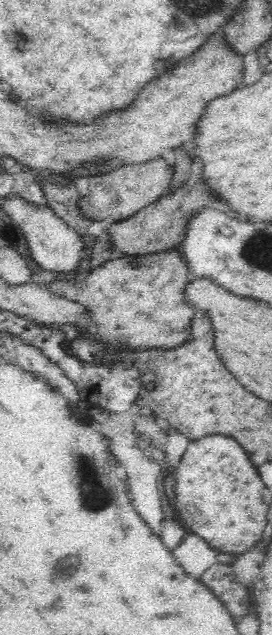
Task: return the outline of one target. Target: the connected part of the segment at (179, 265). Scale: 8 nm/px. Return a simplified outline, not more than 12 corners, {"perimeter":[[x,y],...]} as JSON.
{"perimeter":[[180,248],[113,255],[79,285],[72,352],[176,348],[197,311]]}

